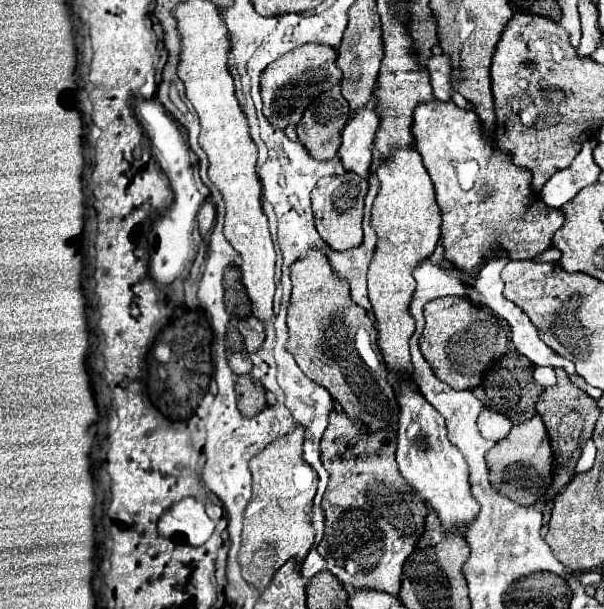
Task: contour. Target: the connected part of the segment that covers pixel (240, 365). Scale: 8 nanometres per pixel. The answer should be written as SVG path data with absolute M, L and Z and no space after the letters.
M239 352L239 354L231 354L229 356L229 368L241 376L241 374L249 374L253 370L253 364L251 364L251 358L247 352Z

